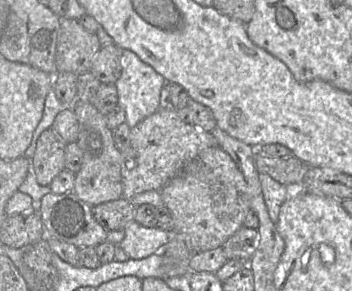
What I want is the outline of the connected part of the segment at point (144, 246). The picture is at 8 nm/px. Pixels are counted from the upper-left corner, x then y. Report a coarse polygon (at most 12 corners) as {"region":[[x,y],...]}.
{"region":[[134,220],[118,246],[130,259],[161,251],[173,234]]}

